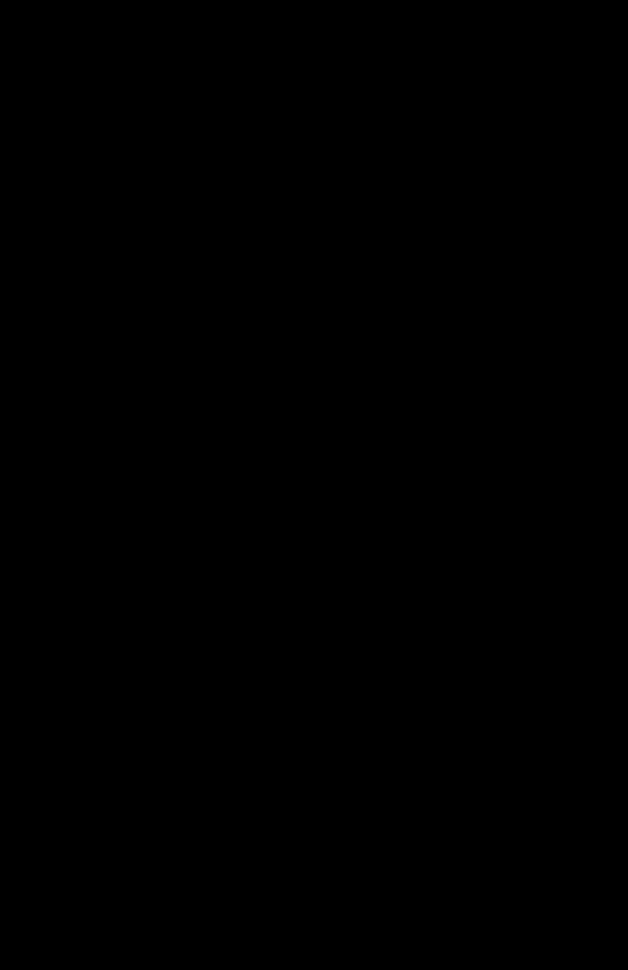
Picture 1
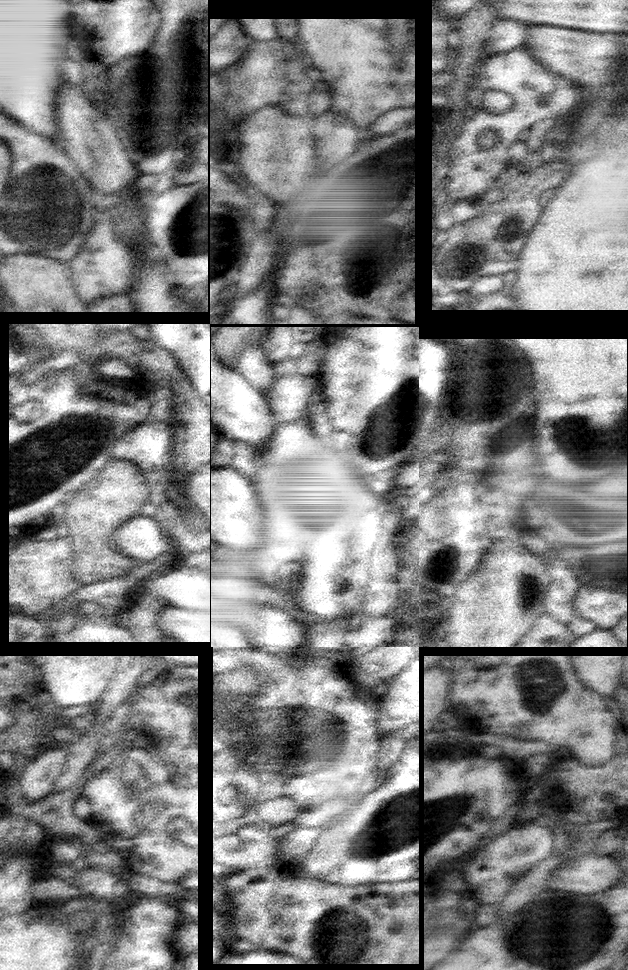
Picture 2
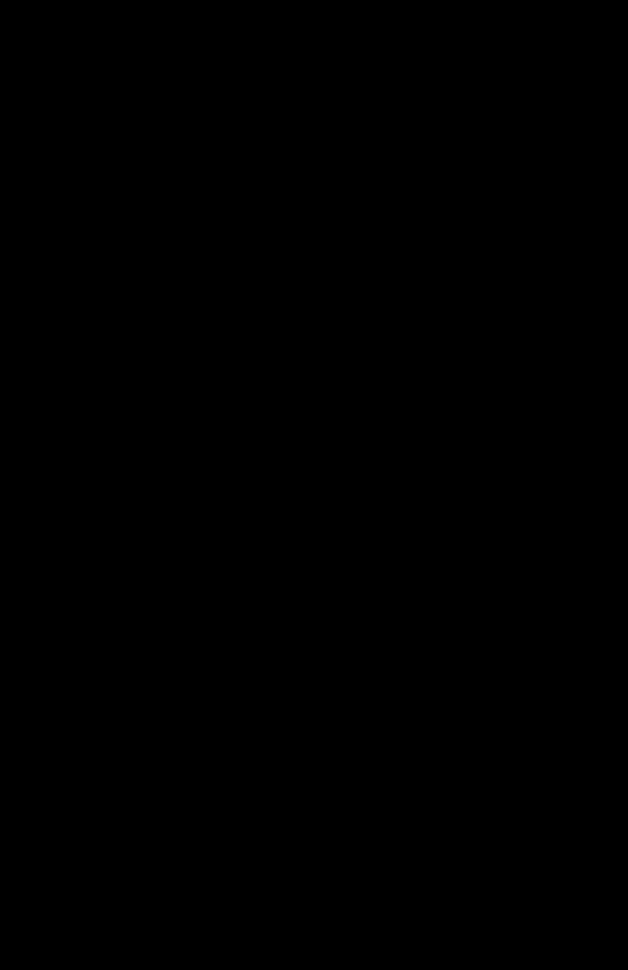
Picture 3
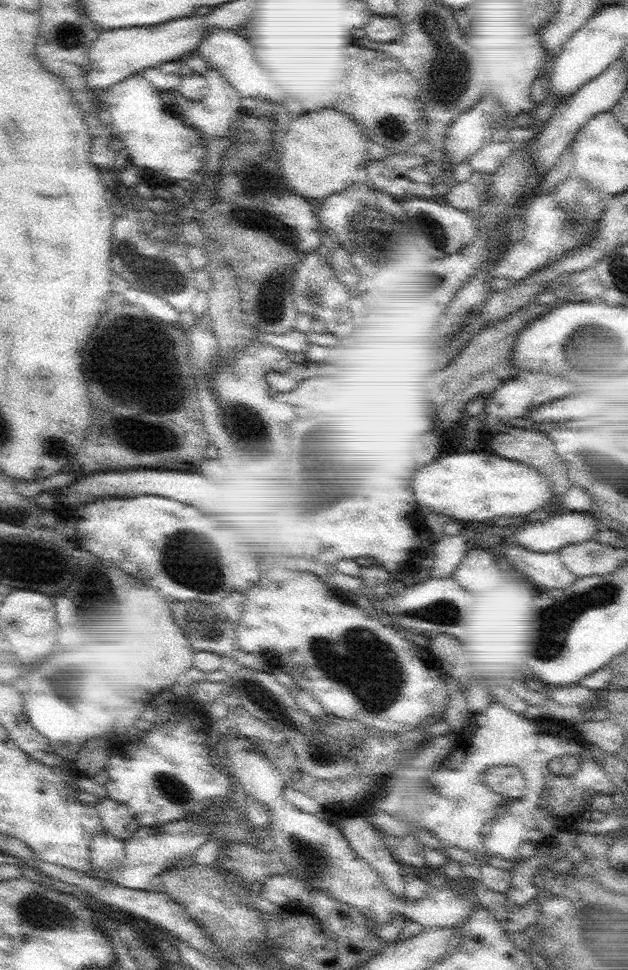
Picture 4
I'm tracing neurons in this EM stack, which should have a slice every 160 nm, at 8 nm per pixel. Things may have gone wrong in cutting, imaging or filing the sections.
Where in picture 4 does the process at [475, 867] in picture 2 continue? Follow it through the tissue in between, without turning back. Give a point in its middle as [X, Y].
[108, 851]

